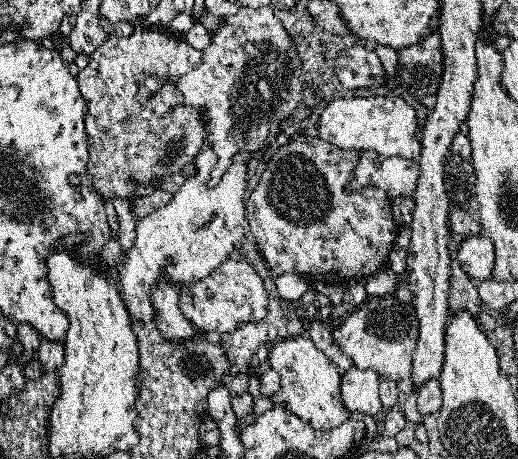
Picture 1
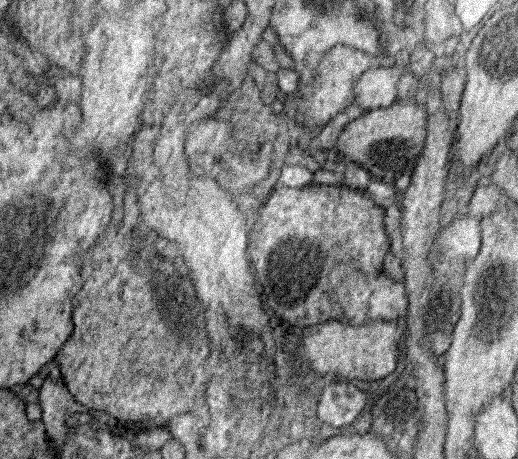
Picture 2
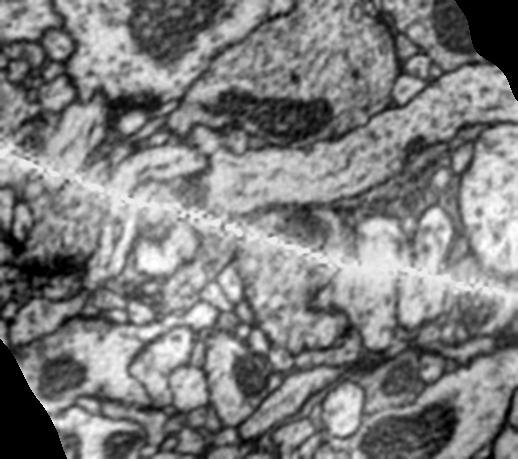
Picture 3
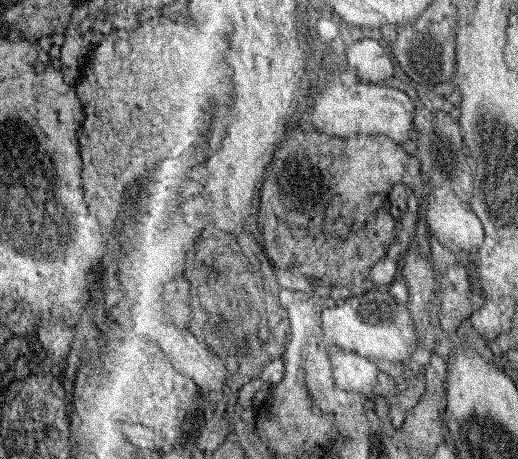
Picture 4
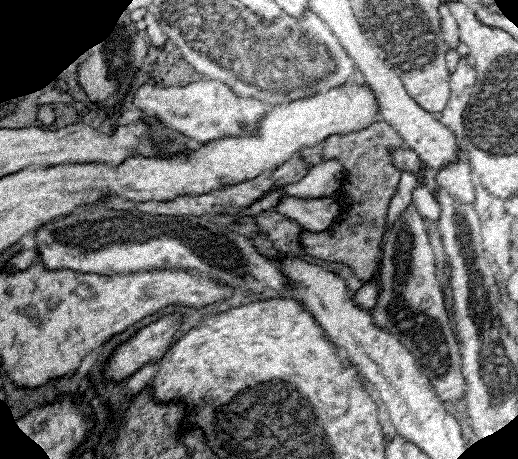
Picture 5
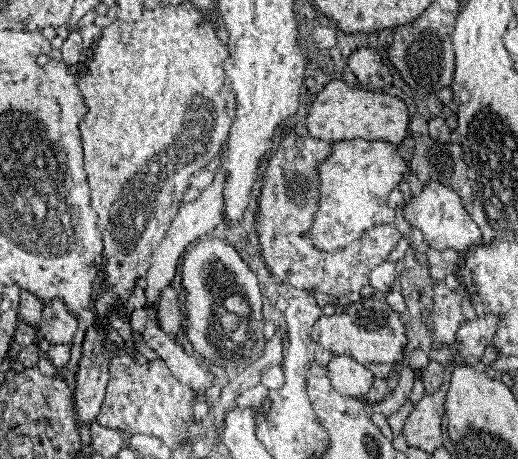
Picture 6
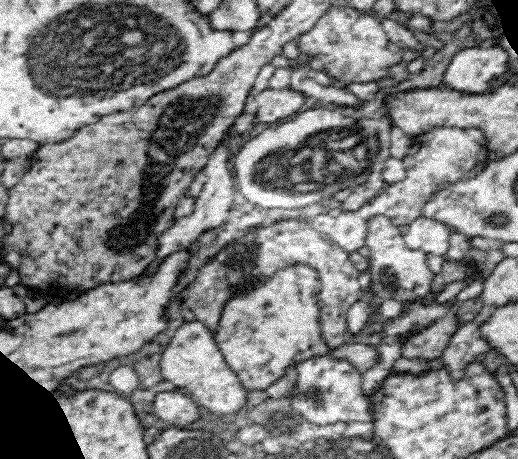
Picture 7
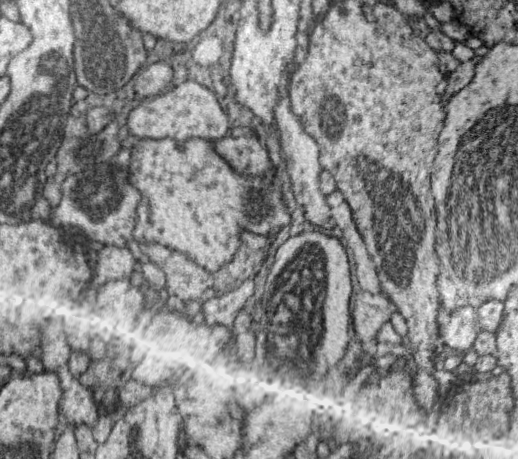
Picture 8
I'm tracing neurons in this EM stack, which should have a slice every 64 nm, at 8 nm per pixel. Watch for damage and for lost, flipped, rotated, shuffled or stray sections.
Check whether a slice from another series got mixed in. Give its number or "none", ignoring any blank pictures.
5

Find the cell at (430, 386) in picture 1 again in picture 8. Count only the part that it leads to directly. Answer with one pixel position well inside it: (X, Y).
(77, 362)

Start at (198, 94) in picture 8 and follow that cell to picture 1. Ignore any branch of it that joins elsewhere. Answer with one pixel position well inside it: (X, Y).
(386, 125)

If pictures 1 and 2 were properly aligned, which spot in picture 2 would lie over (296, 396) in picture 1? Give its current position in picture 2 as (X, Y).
(314, 72)

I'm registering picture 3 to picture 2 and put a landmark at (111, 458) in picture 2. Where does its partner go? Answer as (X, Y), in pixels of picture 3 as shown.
(408, 7)

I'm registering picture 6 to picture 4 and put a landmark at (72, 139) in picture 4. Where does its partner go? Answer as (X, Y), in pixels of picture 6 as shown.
(74, 132)

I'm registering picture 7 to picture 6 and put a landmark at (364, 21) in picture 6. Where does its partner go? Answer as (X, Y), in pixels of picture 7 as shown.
(129, 424)

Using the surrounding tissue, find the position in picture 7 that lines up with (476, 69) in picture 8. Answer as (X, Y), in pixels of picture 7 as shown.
(11, 138)

